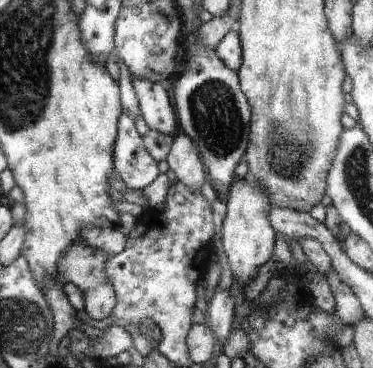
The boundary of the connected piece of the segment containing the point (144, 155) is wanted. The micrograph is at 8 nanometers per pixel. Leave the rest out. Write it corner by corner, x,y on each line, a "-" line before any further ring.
122,111
122,116
118,125
118,138
115,149
117,153
114,155
116,174
124,180
125,185
130,190
145,189
154,179
160,174
158,171
158,163
152,156
149,155
145,147
143,138
136,131
135,120
128,114

